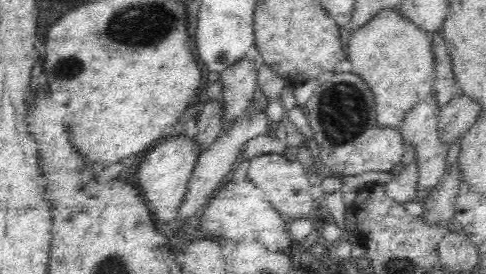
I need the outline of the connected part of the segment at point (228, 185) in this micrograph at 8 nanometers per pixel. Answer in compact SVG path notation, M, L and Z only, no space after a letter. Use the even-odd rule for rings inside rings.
M247 178L241 182L228 180L210 194L211 200L201 210L196 218L197 228L201 230L202 236L215 239L225 238L235 242L259 241L269 251L292 251L293 241L290 238L286 222L273 205L265 199L265 193L257 188Z

